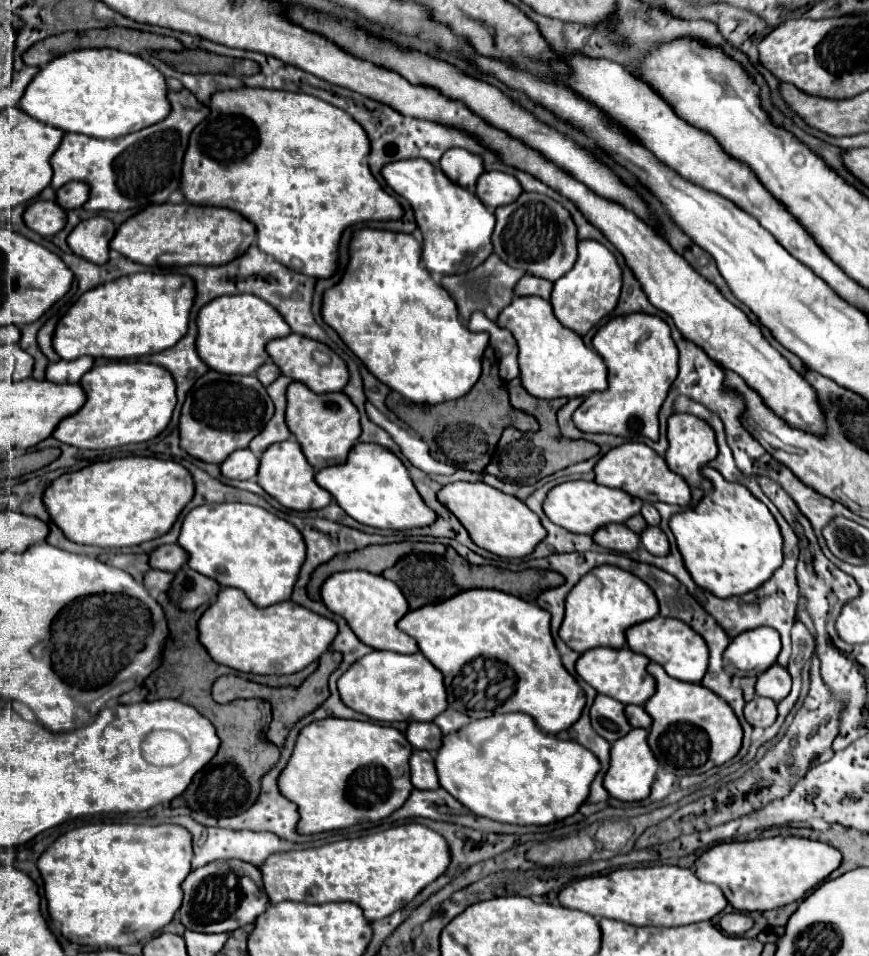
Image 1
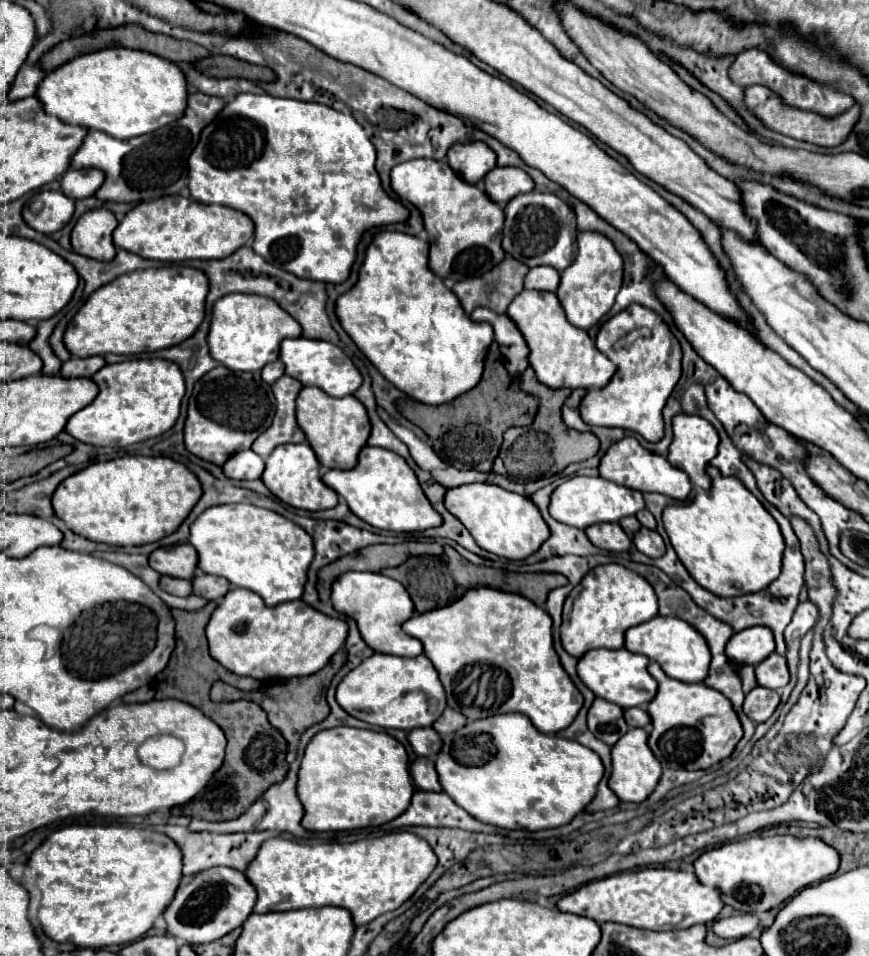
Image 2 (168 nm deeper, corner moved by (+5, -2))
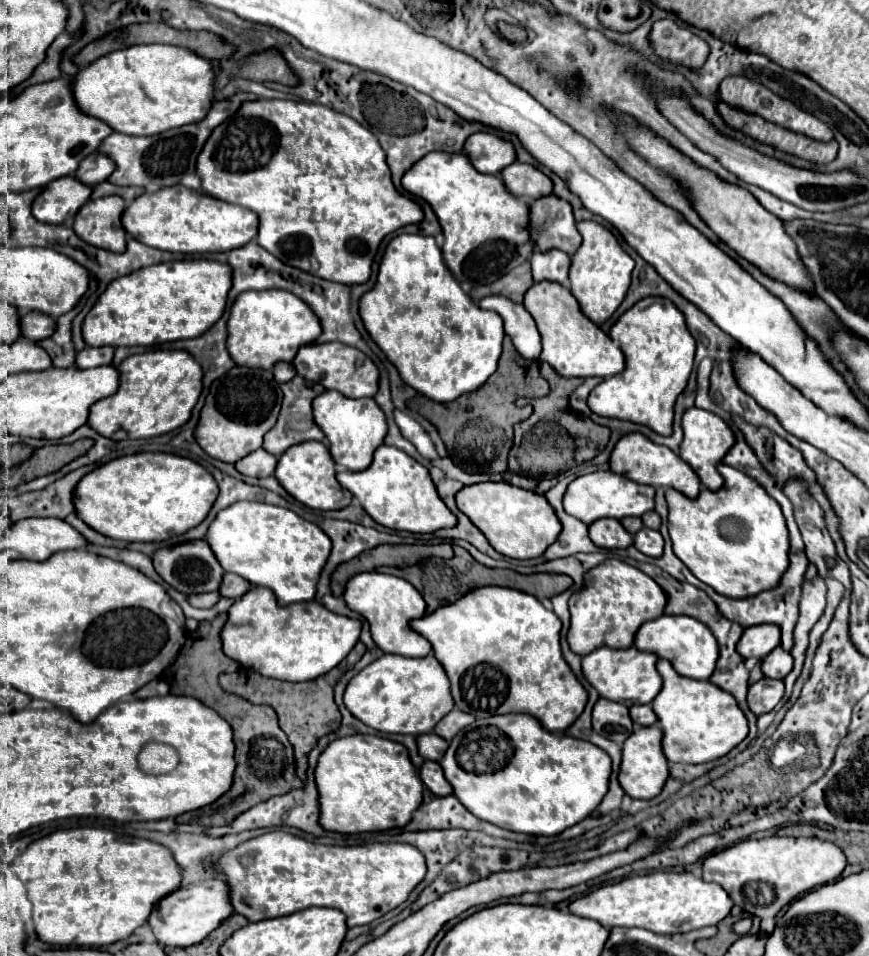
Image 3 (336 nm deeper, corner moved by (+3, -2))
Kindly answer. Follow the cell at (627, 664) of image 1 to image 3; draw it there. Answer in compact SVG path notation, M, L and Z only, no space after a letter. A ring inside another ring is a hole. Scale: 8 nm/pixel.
M599 647L583 657L583 673L587 681L599 691L601 697L611 699L615 703L623 703L625 707L633 707L637 703L647 705L661 691L661 675L655 669L657 659L659 657L655 657L655 653L645 653L639 651L637 647L627 649Z

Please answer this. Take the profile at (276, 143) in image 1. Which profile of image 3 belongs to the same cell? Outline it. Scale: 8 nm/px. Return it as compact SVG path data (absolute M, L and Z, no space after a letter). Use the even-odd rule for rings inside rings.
M257 99L257 101L243 103L241 109L233 117L229 117L225 123L221 123L207 139L203 151L197 157L197 175L201 177L201 189L207 195L227 201L227 203L249 207L259 215L257 241L261 247L265 247L269 253L277 255L283 263L287 263L291 267L303 269L311 275L319 275L321 279L343 283L343 285L367 283L371 277L373 259L377 255L377 249L379 249L383 237L387 237L389 233L393 233L405 225L423 221L423 209L413 199L401 195L395 189L395 185L391 181L391 171L385 163L385 151L381 149L375 135L371 131L367 131L363 125L359 125L355 119L351 119L343 113L337 113L325 105L313 105L313 103L305 103L305 101L283 101L283 99Z

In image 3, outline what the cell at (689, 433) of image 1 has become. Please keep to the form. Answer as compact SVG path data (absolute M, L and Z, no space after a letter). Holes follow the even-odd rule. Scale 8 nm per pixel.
M691 407L685 411L683 415L683 443L681 443L681 459L687 461L691 465L691 469L699 475L701 483L707 489L719 489L723 485L723 477L717 473L717 465L721 463L723 455L733 447L735 443L735 435L731 431L731 427L715 413L703 411L699 407Z

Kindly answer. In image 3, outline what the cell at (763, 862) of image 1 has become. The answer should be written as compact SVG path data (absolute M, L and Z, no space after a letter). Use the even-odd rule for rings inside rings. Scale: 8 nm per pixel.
M775 835L767 839L747 839L709 855L703 861L703 879L719 883L735 905L761 919L761 931L769 935L775 927L775 915L787 903L805 891L835 881L843 873L845 865L845 853L829 841Z

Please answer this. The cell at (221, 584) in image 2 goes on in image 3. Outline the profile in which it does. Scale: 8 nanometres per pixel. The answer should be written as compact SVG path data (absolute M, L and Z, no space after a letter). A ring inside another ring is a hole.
M225 573L219 591L221 591L223 597L239 599L239 597L243 597L249 589L251 589L251 585L249 585L243 577L239 577L239 575L235 575L235 573Z

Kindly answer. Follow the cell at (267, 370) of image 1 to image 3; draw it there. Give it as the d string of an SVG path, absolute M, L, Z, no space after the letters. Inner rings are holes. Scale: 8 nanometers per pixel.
M277 363L275 369L273 369L273 373L275 373L275 379L279 383L287 383L287 381L291 381L297 375L293 363Z

